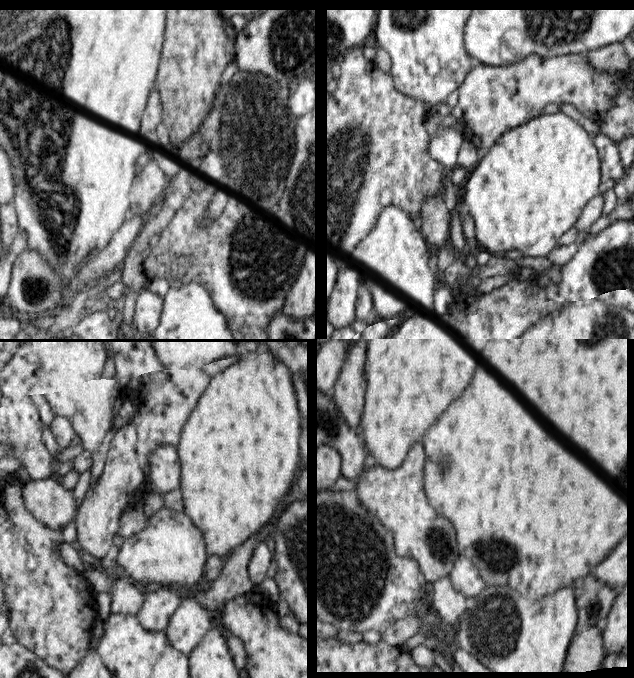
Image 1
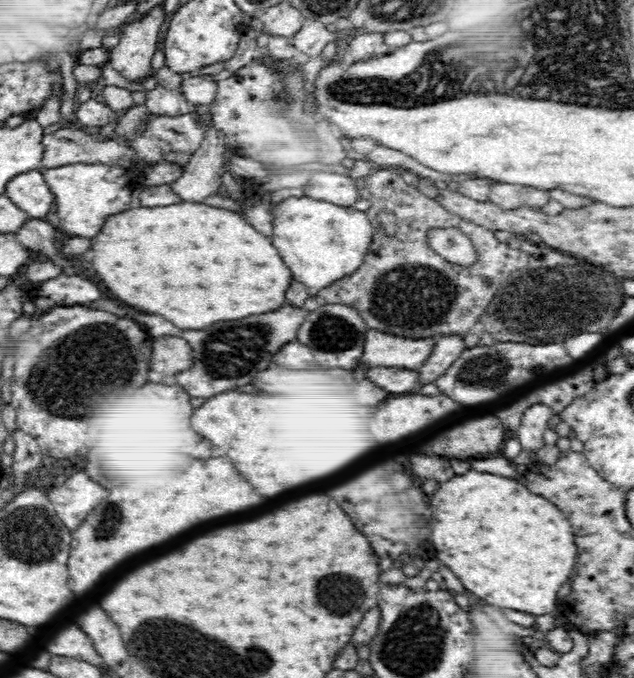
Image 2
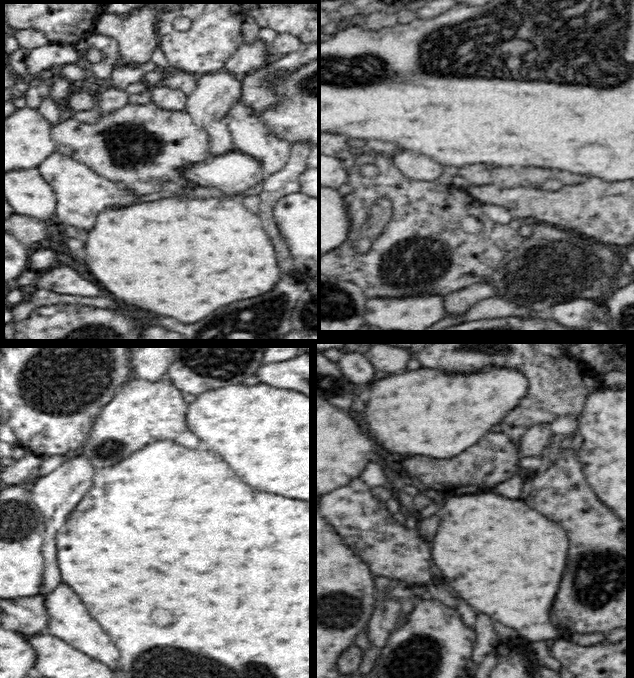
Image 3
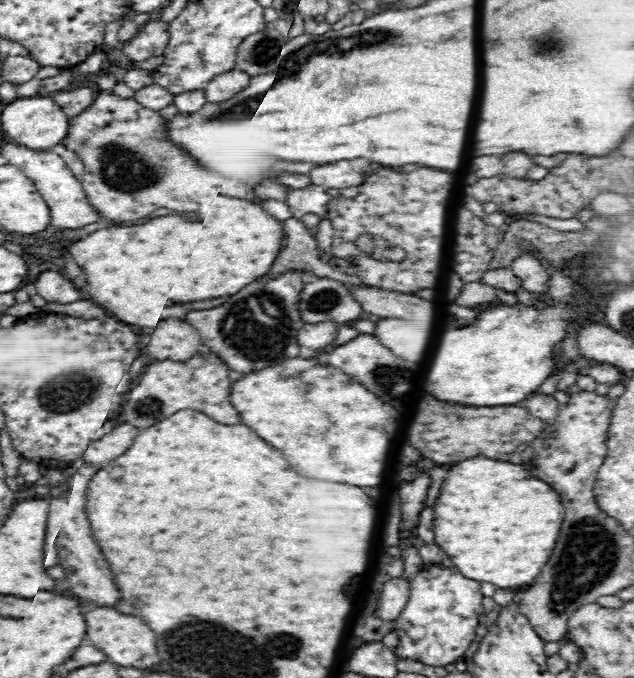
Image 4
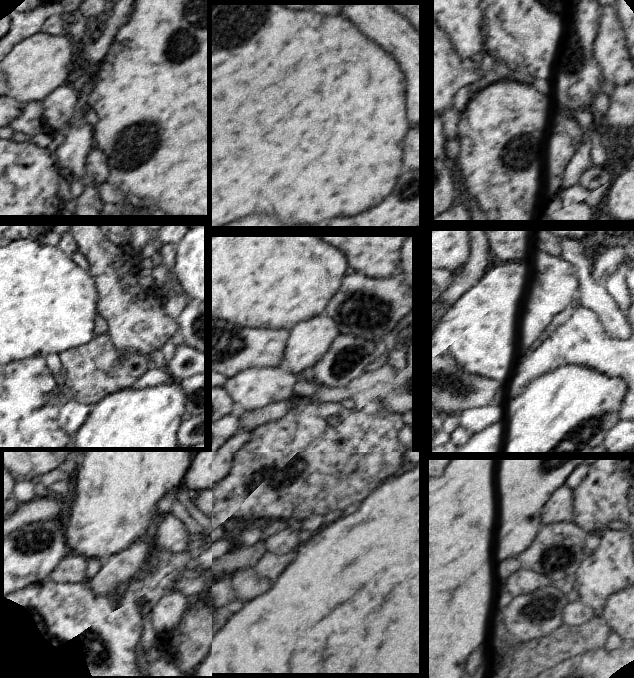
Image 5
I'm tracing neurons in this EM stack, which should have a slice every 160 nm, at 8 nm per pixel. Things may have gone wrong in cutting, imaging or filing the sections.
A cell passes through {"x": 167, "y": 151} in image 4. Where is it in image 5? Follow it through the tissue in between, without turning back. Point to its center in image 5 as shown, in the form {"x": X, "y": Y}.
{"x": 583, "y": 339}

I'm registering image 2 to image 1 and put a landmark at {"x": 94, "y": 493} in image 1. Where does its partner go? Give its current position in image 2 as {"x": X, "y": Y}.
{"x": 144, "y": 122}

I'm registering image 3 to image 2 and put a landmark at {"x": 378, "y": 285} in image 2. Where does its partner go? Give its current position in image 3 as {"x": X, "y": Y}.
{"x": 372, "y": 259}

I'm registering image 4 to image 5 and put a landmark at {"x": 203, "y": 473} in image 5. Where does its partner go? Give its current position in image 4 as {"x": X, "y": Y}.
{"x": 463, "y": 285}

